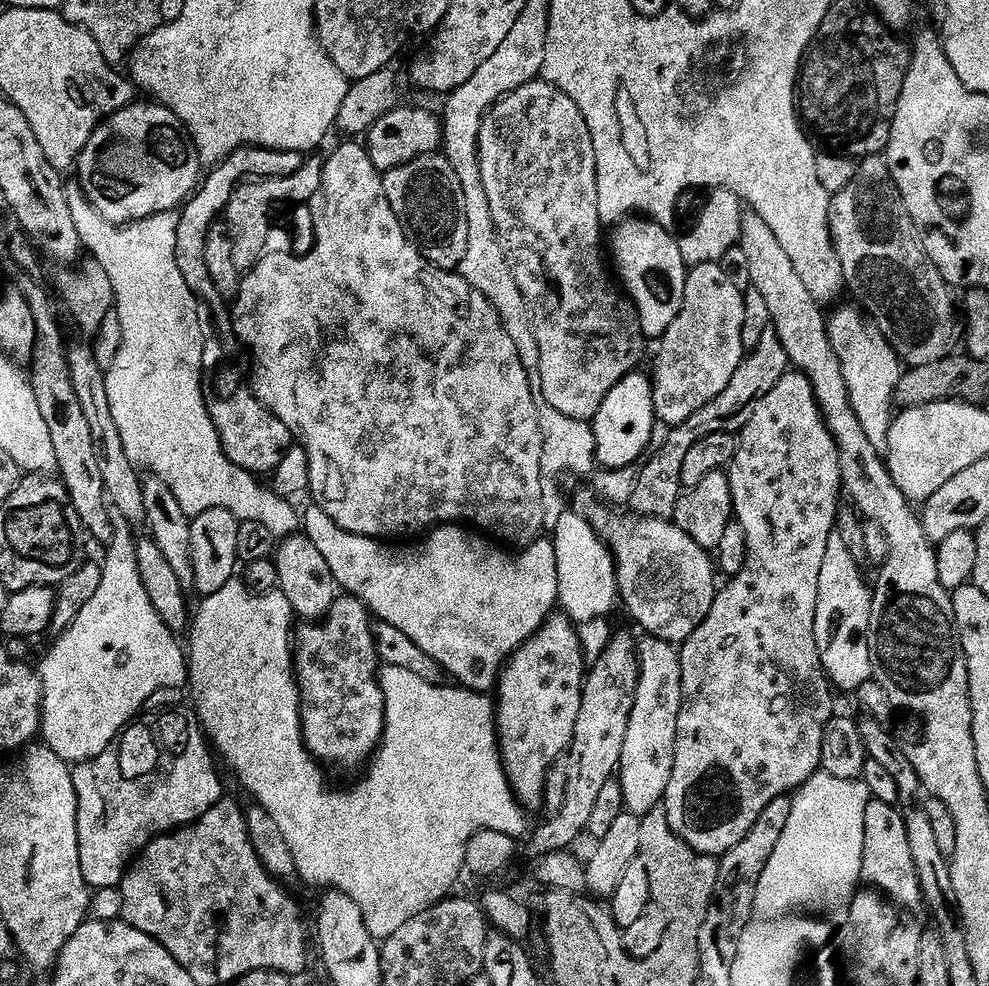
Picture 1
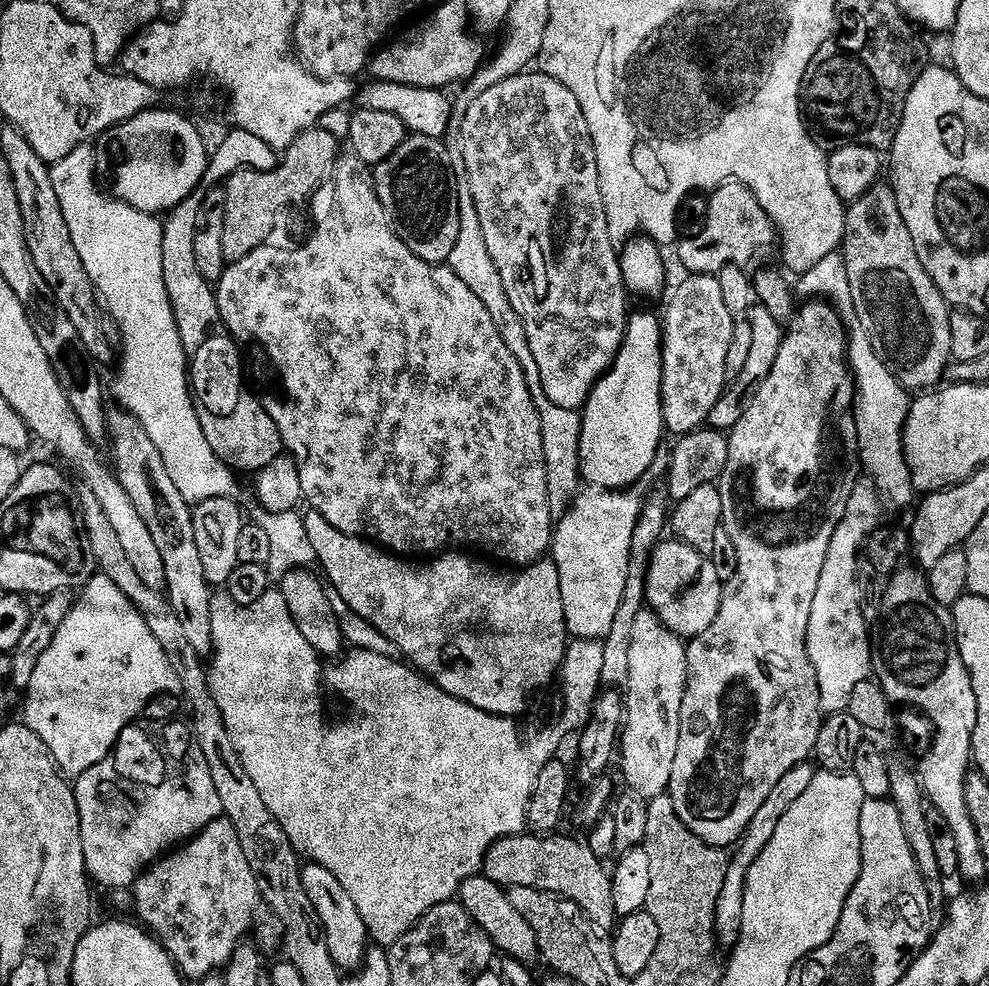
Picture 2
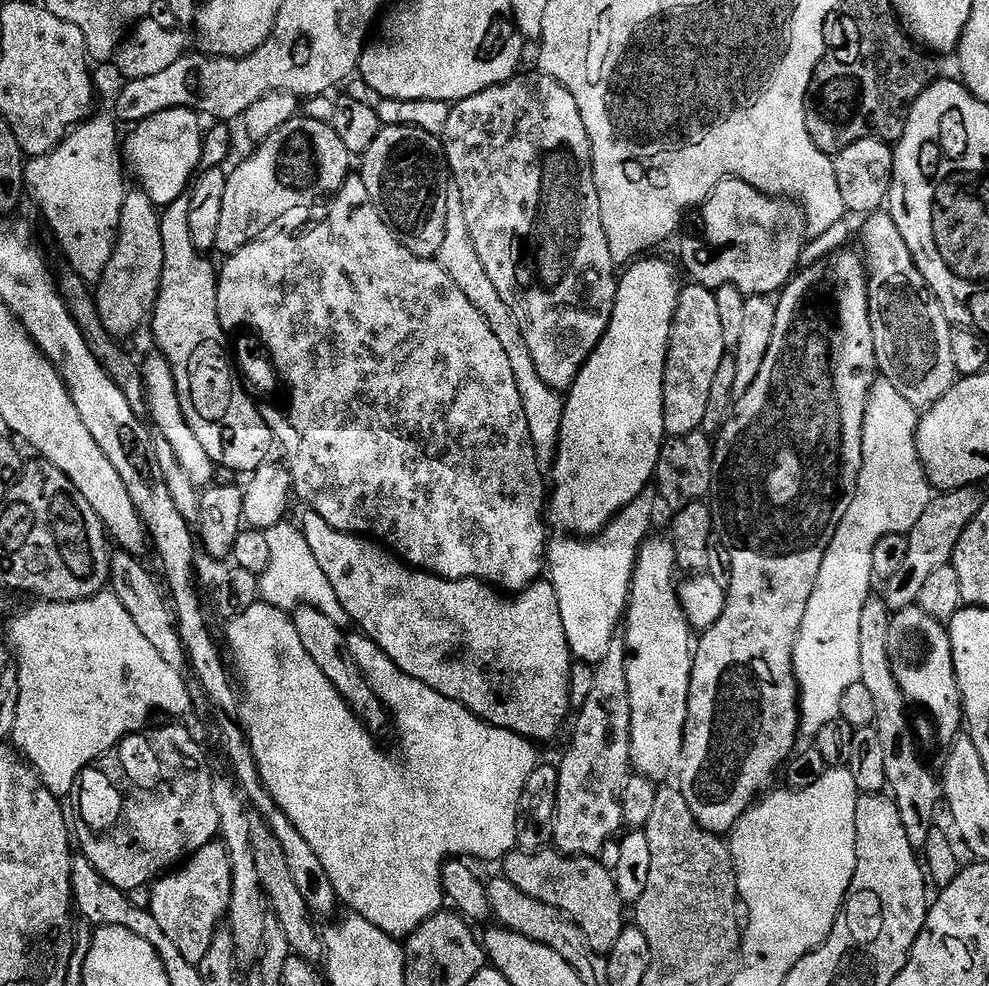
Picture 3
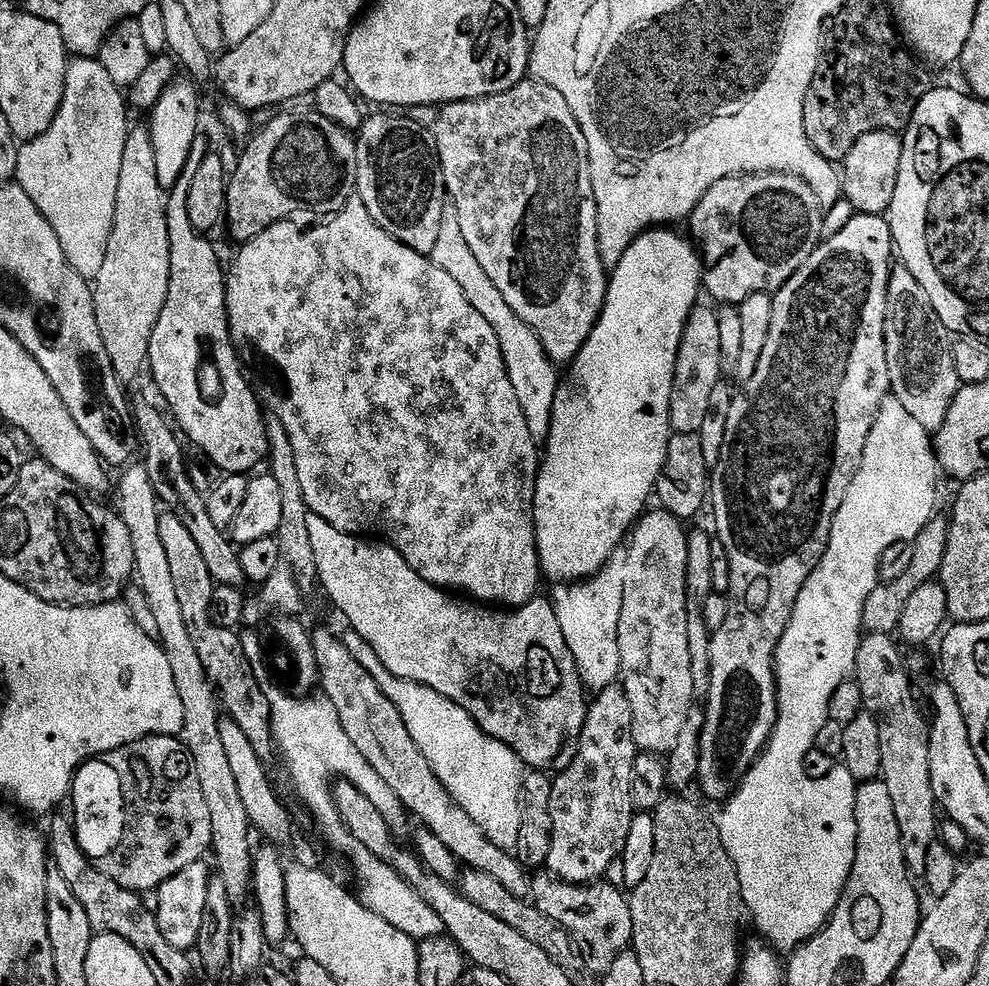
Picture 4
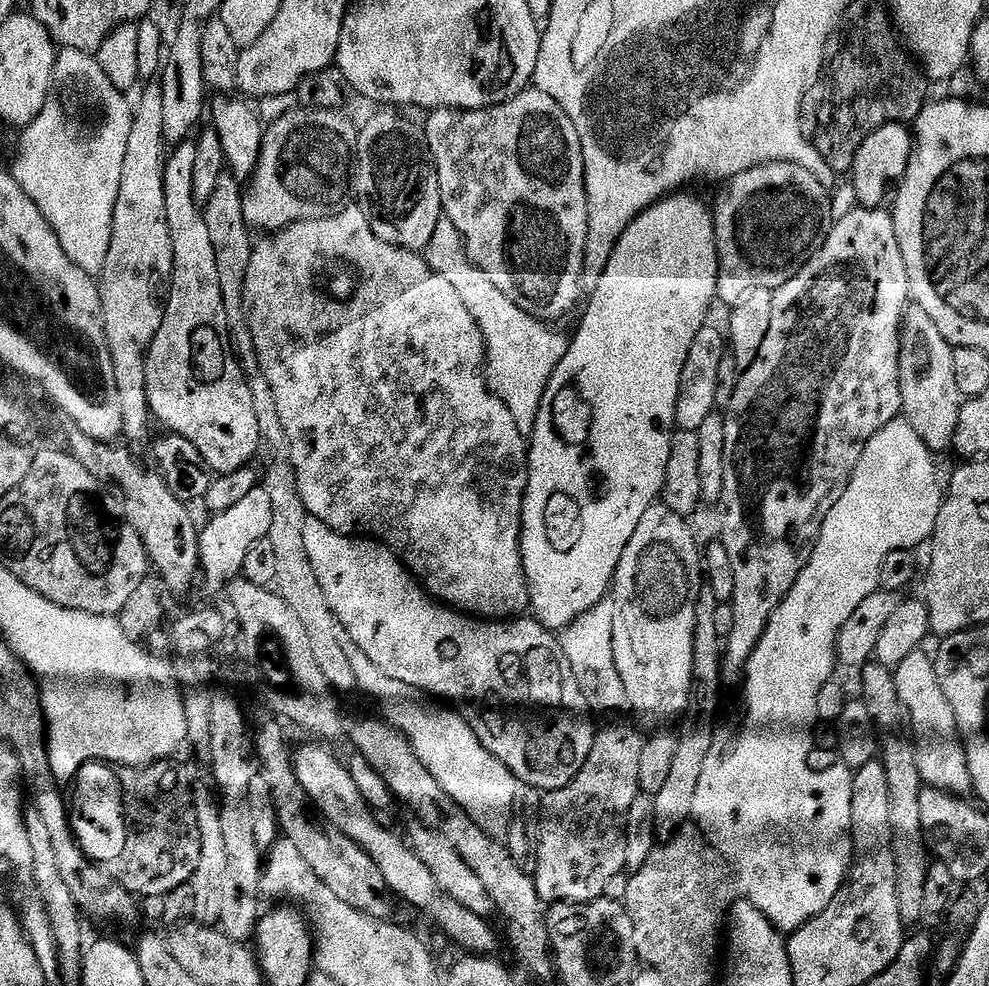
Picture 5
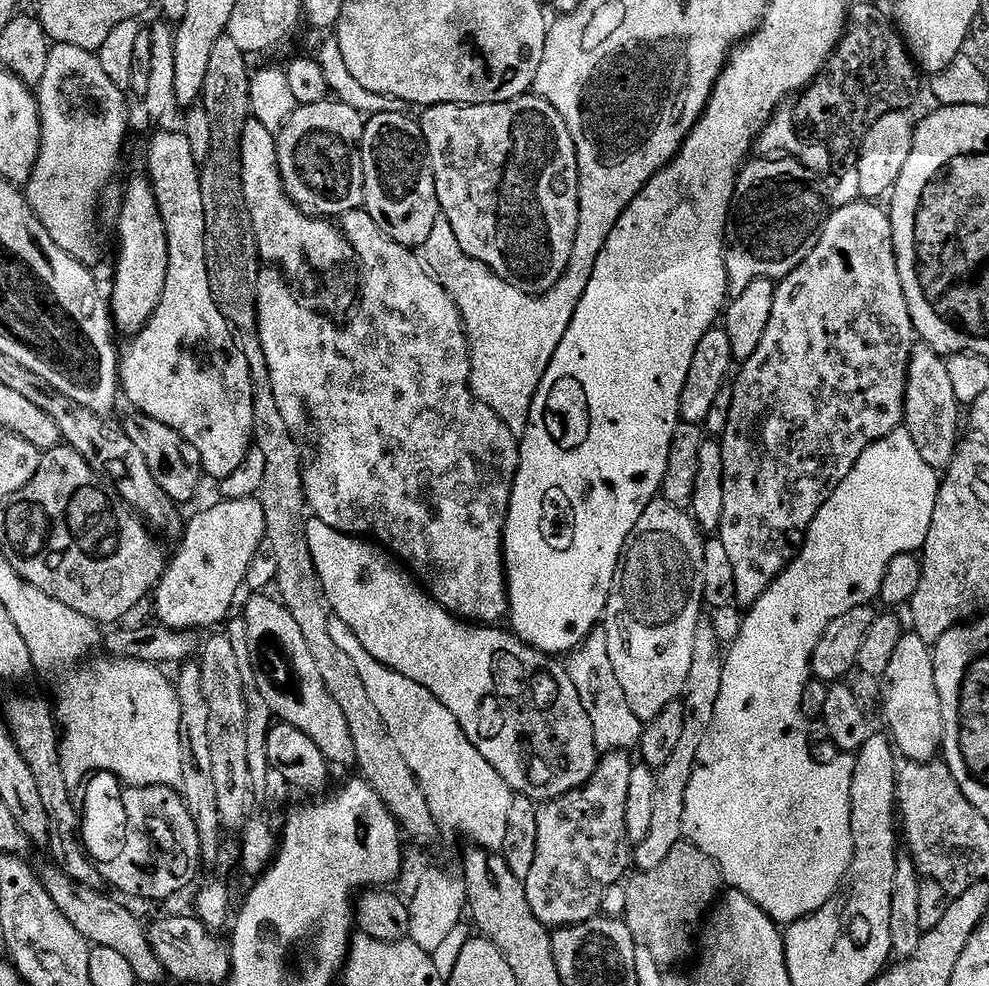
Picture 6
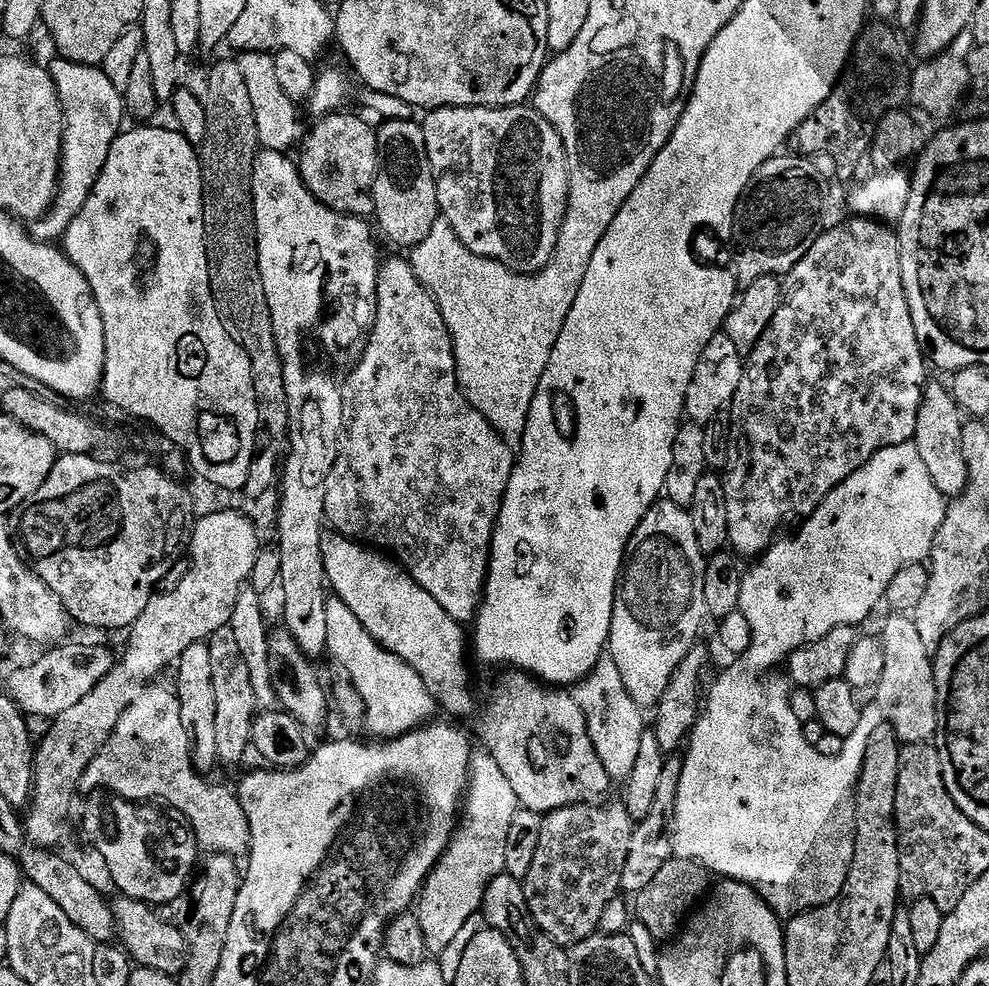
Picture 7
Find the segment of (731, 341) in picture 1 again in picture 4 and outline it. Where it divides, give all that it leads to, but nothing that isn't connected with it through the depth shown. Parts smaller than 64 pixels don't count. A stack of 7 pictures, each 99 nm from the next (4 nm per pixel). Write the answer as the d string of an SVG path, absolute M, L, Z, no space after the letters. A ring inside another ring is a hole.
M704 306L697 307L684 332L684 341L676 363L670 410L673 433L698 434L702 430L702 424L708 420L710 398L713 397L714 388L722 381L721 366L721 331L718 315Z

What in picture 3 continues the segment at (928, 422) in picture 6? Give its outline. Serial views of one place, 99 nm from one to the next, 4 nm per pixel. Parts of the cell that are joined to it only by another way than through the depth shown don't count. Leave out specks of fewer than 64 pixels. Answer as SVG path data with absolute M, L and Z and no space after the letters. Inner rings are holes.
M884 210L873 212L863 221L862 227L858 233L859 239L864 239L863 251L866 253L866 263L868 265L868 309L870 310L870 330L874 334L874 354L876 355L876 366L879 375L883 379L890 382L890 386L894 386L894 390L898 390L898 394L902 394L902 398L906 398L906 402L910 402L918 410L927 410L932 405L938 403L946 393L952 389L952 385L958 379L958 373L954 364L953 347L951 345L951 336L954 331L954 325L946 318L946 314L942 310L942 306L938 302L938 298L930 290L930 286L926 282L926 278L922 278L922 274L916 269L914 258L910 254L910 250L906 246L906 242L902 238L902 234L898 234L898 226L894 226L894 218Z

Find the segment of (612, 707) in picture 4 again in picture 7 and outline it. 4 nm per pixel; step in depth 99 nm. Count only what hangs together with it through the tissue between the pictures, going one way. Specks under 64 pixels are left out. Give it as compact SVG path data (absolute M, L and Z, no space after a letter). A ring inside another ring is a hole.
M619 799L611 800L597 803L595 806L591 804L571 804L569 808L559 808L547 813L541 822L541 838L538 841L538 850L535 851L534 862L531 863L530 872L522 883L526 894L526 902L528 903L528 912L532 916L532 923L536 925L539 931L545 932L554 943L561 946L571 946L597 935L600 919L602 918L602 910L606 910L606 906L610 906L610 902L621 895L622 866L626 866L626 854L630 854L630 838L632 837L634 821L632 815L626 810L626 806Z

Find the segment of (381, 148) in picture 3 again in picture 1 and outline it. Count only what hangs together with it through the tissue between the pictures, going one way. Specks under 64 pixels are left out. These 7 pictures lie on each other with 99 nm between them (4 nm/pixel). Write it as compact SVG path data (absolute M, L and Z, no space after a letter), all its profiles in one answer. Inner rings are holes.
M439 151L431 152L383 173L383 178L390 210L394 210L394 218L398 218L408 241L441 272L456 272L462 258L466 258L468 227L462 182L458 182L448 157Z

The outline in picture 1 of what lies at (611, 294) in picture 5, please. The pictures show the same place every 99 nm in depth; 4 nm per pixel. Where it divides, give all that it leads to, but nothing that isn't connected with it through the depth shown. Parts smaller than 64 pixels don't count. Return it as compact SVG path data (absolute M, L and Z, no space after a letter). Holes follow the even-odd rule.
M637 370L622 378L622 382L618 382L618 386L606 394L596 419L591 421L596 443L596 463L601 469L631 469L631 464L636 459L639 461L649 451L652 426L656 426L658 421L652 401L652 381L642 373Z

